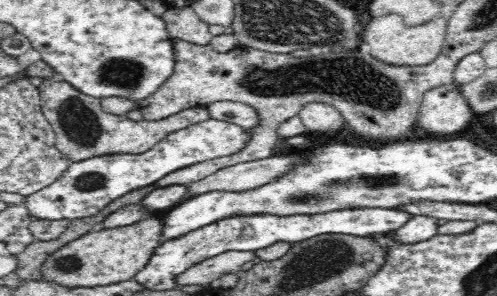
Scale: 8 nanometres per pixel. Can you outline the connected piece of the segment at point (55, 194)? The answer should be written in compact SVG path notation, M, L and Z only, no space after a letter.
M210 118L167 135L151 150L141 154L122 152L71 162L54 183L34 195L26 196L25 207L34 219L72 221L88 218L105 209L112 201L152 185L173 171L235 154L244 149L250 140L251 132L238 124Z

